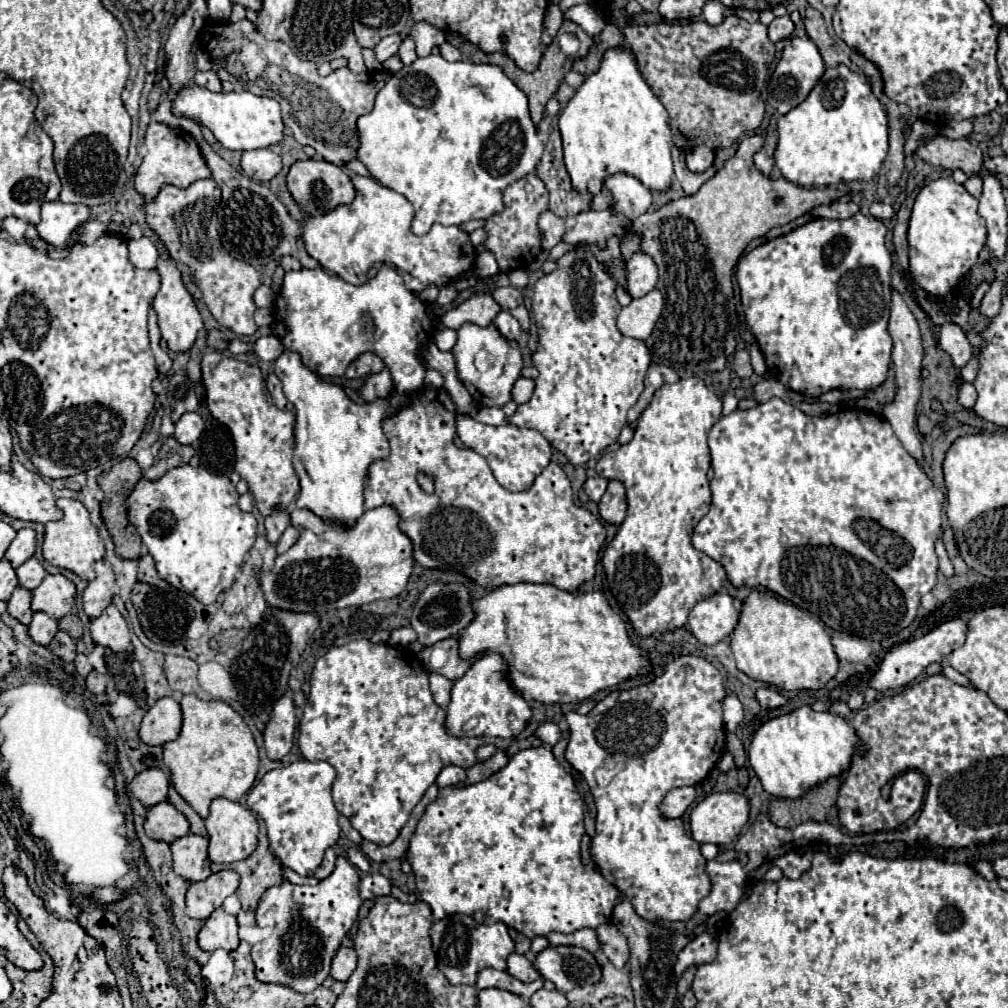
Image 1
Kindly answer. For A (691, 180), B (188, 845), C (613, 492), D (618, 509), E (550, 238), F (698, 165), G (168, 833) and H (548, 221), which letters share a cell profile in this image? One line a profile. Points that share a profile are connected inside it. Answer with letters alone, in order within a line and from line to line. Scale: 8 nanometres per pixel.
A
B
C D
E H
F
G

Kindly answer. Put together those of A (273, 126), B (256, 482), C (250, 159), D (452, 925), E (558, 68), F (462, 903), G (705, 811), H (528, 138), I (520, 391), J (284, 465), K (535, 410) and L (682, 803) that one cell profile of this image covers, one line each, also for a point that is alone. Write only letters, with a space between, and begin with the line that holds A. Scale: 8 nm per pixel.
A
B J
C
D
E
F
G
H
I
K
L

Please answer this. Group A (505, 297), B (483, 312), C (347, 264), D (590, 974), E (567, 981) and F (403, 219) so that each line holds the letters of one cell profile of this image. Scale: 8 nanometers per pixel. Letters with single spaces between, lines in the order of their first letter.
A
B
C F
D E

